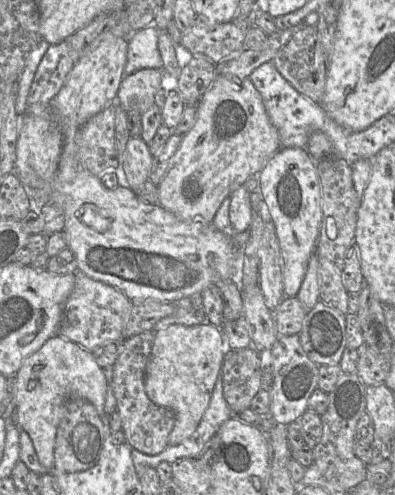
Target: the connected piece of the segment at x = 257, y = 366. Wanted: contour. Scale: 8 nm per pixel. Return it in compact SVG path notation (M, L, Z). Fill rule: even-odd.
M251 344L248 348L230 349L221 367L223 396L231 409L246 409L261 389L262 371L259 352Z

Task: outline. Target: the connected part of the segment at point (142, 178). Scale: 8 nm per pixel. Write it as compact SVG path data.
M130 137L122 155L121 168L132 190L138 190L148 180L152 160L148 144L141 137Z

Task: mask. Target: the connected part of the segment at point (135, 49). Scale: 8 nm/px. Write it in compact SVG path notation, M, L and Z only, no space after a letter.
M152 24L135 32L128 40L127 62L124 76L140 69L162 69L158 49L159 30Z

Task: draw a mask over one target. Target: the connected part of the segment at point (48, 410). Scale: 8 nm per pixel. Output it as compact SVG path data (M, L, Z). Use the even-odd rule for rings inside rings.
M59 335L48 339L35 353L25 359L16 373L17 424L30 436L41 465L54 468L54 448L58 426L64 416L65 405L70 399L85 399L104 416L107 381L103 369L96 363L92 352Z

